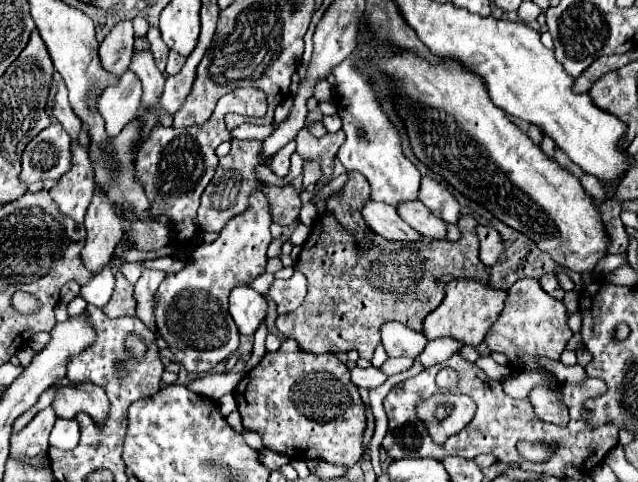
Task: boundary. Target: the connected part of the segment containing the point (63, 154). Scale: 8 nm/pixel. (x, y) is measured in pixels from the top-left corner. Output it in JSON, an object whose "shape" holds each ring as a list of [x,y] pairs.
{"shape":[[[52,123],[50,127],[42,129],[24,149],[22,155],[22,173],[20,173],[20,181],[30,185],[36,181],[44,181],[44,179],[58,179],[62,177],[66,171],[70,169],[70,137],[68,133],[60,127],[60,123]]]}

